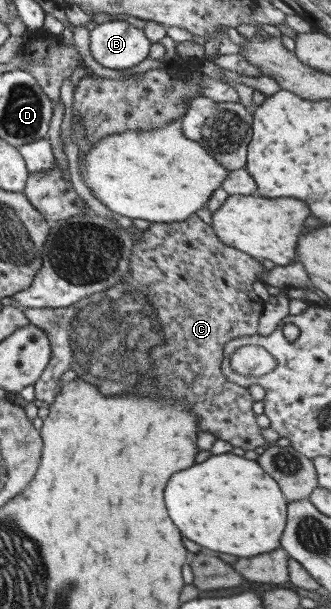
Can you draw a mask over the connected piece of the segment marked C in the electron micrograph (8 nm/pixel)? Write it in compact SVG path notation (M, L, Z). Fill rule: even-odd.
M188 215L188 219L183 219L179 222L168 222L165 225L150 225L148 229L145 229L141 233L141 237L131 247L131 257L127 261L128 275L125 275L120 280L120 283L113 284L109 289L99 291L95 294L85 296L81 300L77 300L75 304L71 304L67 307L60 308L39 308L29 309L29 307L23 307L25 318L33 325L37 325L41 332L44 332L46 339L48 340L51 356L45 366L45 369L41 372L37 381L33 384L34 399L39 399L43 403L53 403L55 396L59 393L59 379L65 371L73 371L73 375L76 375L77 379L83 379L85 383L91 383L93 387L97 387L97 391L101 395L171 395L176 398L185 400L188 404L190 412L195 412L199 419L197 424L197 431L209 431L216 440L223 440L231 443L232 447L239 447L244 451L251 451L255 447L261 446L265 440L259 433L260 428L256 424L255 413L251 409L253 399L249 395L249 391L243 386L238 386L236 383L230 382L222 375L219 365L222 360L222 347L225 347L231 339L238 339L239 336L249 336L257 332L257 319L261 315L262 304L264 303L257 297L251 288L253 281L261 282L262 276L267 272L267 269L260 265L260 261L247 254L233 249L233 247L227 247L225 244L221 244L213 234L209 225L206 225L203 221L197 217L197 215ZM179 257L188 257L187 265L183 269L185 275L179 273L177 269L177 259Z

